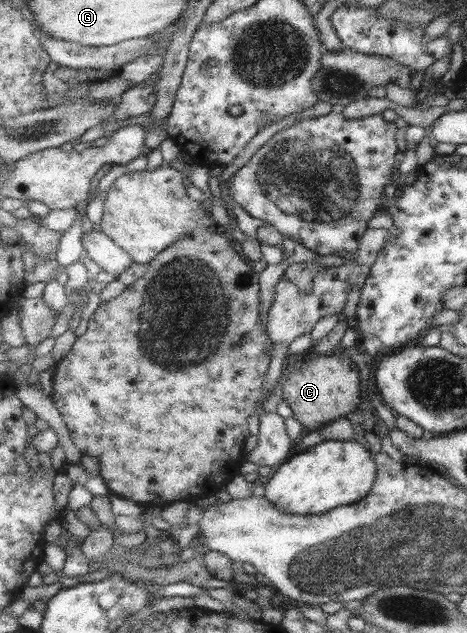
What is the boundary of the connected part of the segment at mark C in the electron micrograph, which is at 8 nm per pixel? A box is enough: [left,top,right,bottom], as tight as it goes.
[283,351,362,432]

